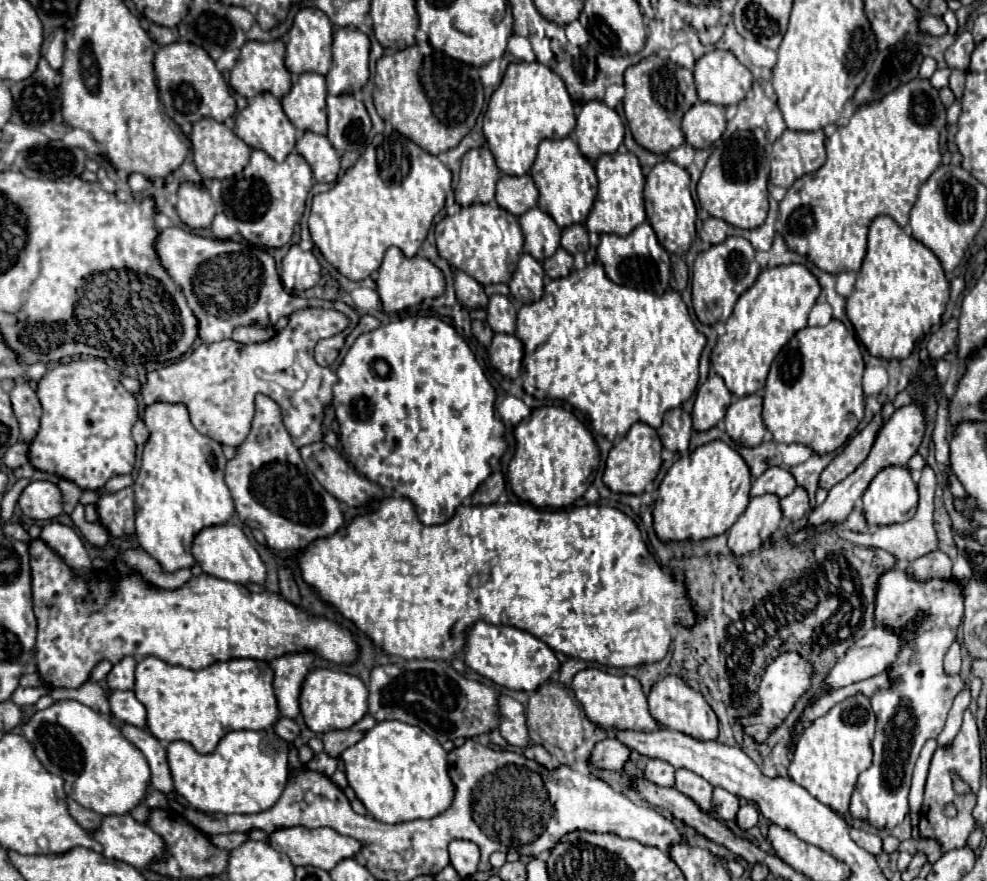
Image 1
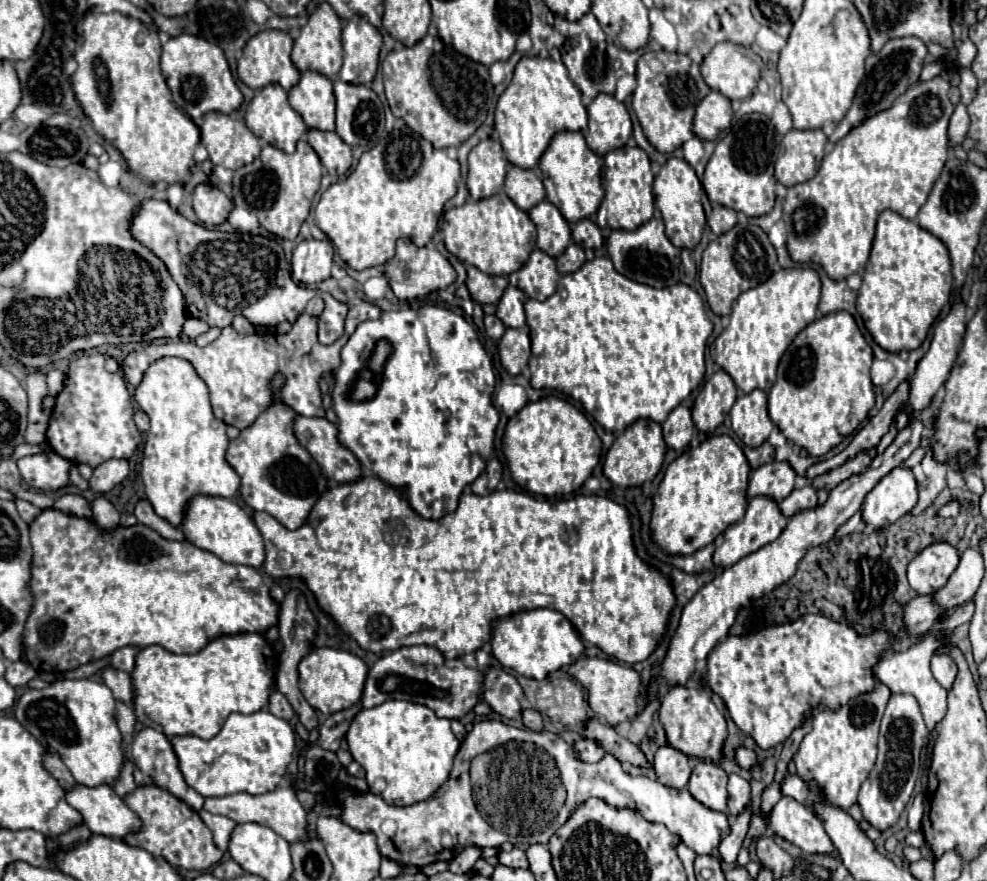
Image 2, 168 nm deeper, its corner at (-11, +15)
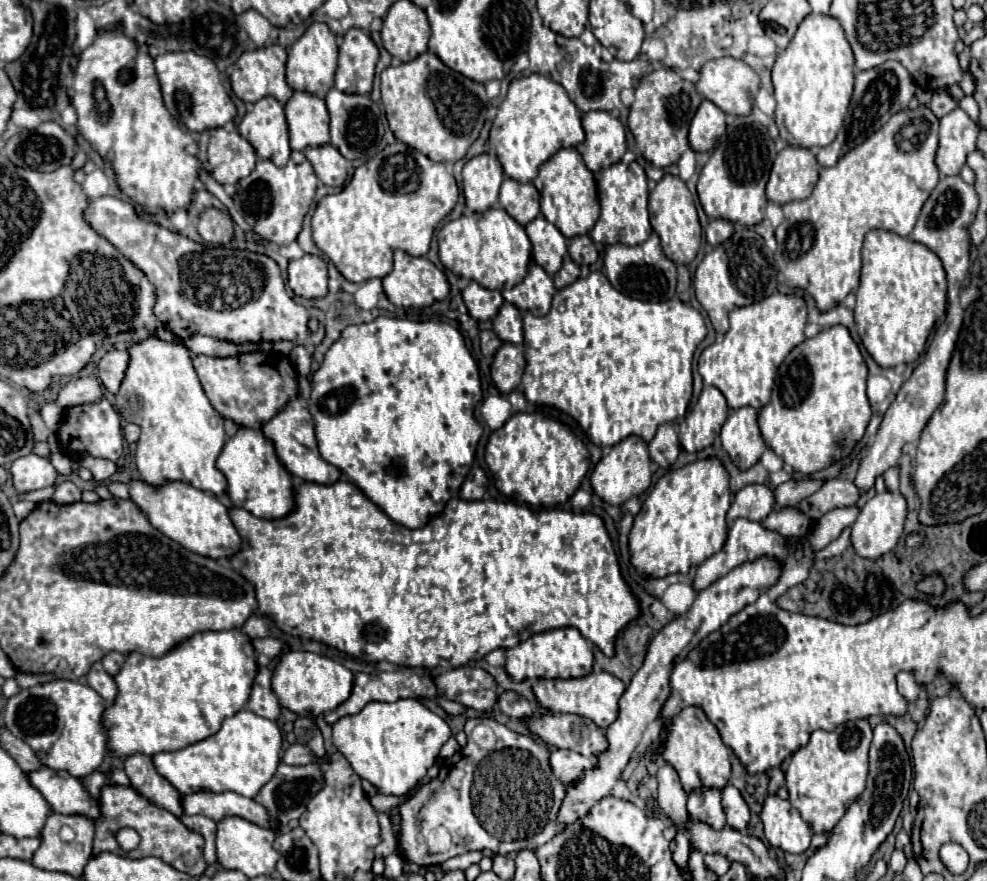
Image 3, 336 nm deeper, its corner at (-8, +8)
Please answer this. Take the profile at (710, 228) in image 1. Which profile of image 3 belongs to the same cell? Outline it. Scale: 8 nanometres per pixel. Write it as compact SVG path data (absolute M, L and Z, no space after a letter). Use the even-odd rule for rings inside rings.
M715 218L715 220L709 220L707 228L705 228L705 236L707 236L707 242L711 246L719 246L723 240L727 240L729 236L733 234L733 222L729 220L721 220L721 218Z

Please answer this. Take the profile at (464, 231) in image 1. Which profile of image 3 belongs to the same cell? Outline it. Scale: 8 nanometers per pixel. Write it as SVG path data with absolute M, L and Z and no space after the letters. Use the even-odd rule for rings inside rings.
M499 206L481 214L463 214L461 218L447 222L437 232L437 240L443 266L485 288L503 290L511 288L511 284L519 284L531 264L531 240L527 238L525 228Z

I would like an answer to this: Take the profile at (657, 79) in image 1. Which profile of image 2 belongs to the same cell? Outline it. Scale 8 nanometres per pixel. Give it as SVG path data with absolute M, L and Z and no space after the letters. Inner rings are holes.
M668 51L644 53L636 67L636 89L632 93L632 109L650 145L660 153L672 153L684 141L692 139L692 117L696 105L708 93L710 87L704 83L700 67L688 55Z

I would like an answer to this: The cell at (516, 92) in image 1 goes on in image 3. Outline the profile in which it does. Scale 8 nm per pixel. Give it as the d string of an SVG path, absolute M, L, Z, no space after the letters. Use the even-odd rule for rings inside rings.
M529 74L511 82L505 100L497 108L489 136L489 144L495 148L503 172L523 184L531 182L537 176L539 166L559 148L571 148L583 140L585 132L579 108L561 84L543 74Z

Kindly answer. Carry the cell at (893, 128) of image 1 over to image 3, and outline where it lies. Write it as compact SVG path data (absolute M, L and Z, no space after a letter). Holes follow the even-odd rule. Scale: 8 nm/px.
M919 104L915 110L901 110L889 118L889 122L869 136L863 144L851 148L831 168L821 168L819 182L813 194L805 200L787 202L783 206L783 222L777 226L777 252L775 262L785 274L785 284L791 288L803 288L813 294L819 310L831 310L845 300L849 292L859 286L861 272L861 248L863 238L873 228L891 230L899 236L909 236L917 216L939 182L939 170L935 154L939 146L939 118L929 106Z

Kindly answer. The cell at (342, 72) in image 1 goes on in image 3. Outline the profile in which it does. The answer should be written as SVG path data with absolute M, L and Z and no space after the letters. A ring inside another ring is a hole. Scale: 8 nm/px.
M351 28L339 48L339 66L335 72L335 88L341 92L369 94L375 76L379 50L361 28Z

